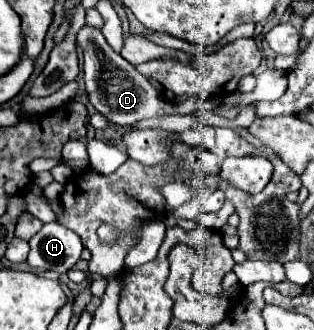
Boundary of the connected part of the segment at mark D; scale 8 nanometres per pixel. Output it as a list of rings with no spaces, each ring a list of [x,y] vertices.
[[[84,25],[76,37],[78,45],[84,51],[84,83],[90,105],[104,115],[112,125],[130,129],[134,123],[150,117],[168,115],[170,101],[162,99],[160,93],[154,89],[154,85],[136,71],[132,63],[128,63],[124,57],[120,57],[104,39],[100,29]]]

